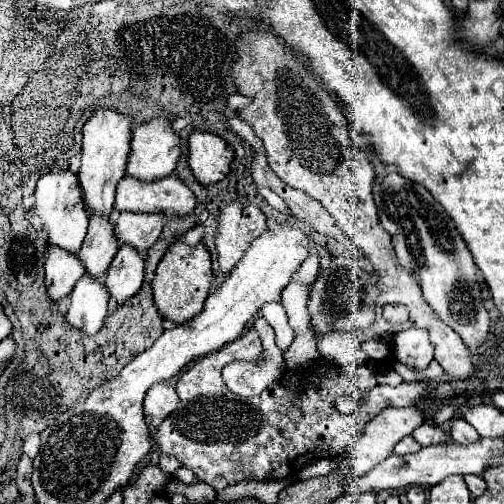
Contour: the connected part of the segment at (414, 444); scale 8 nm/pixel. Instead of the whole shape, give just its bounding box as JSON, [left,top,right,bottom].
[394,437,420,455]

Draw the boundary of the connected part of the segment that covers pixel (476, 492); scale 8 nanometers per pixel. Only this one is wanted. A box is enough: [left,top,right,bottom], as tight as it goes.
[464,475,486,497]

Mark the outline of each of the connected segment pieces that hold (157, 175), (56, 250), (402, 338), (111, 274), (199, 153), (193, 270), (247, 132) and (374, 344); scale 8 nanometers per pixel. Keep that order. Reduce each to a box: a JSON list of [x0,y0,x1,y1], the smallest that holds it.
[[126,117,182,181],[46,247,84,301],[392,329,434,369],[106,243,146,307],[190,131,234,185],[152,239,214,325],[228,118,264,155],[360,341,390,359]]

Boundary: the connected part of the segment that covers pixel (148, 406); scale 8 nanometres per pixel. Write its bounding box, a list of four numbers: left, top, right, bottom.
[144,383,178,419]

